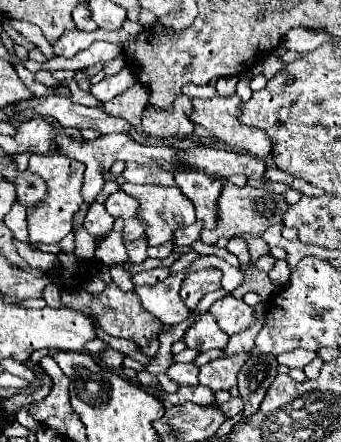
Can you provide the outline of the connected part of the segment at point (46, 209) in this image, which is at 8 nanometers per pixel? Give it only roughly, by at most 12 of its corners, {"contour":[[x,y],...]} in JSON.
{"contour":[[30,155],[48,197],[28,213],[32,243],[72,231],[84,165],[66,155]]}

